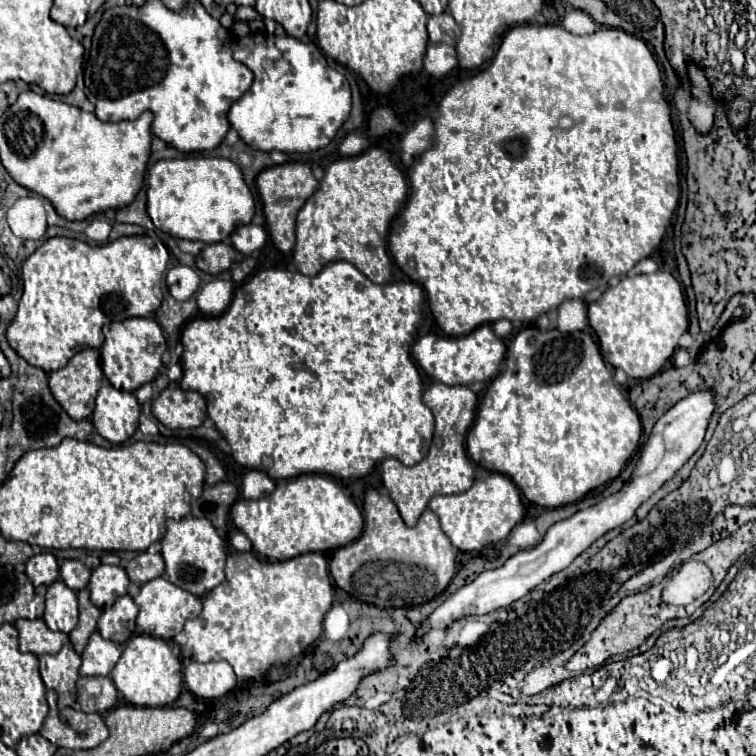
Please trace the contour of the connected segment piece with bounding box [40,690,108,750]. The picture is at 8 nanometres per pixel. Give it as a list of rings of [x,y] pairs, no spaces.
[[[48,690],[46,694],[50,712],[40,728],[40,734],[56,746],[86,750],[96,748],[108,738],[108,728],[100,714],[86,714],[74,708],[58,708],[56,692]]]

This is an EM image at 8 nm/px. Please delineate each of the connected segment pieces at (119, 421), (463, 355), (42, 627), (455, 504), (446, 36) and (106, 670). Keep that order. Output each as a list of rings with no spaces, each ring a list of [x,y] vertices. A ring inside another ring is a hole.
[[[104,384],[96,398],[92,424],[102,438],[112,444],[124,444],[138,428],[140,406],[132,392],[116,390],[112,384]]]
[[[490,324],[478,326],[476,330],[472,330],[466,336],[458,336],[458,338],[434,338],[434,334],[428,334],[424,338],[420,338],[414,346],[412,346],[412,356],[416,358],[418,366],[432,376],[434,380],[454,386],[454,384],[470,384],[470,382],[486,382],[492,380],[498,374],[498,366],[504,360],[504,352],[506,346],[504,342],[494,334]]]
[[[42,618],[34,620],[18,620],[16,624],[20,650],[30,654],[58,654],[68,636],[64,632],[52,632]]]
[[[490,472],[486,478],[476,478],[472,488],[462,494],[434,496],[430,500],[430,510],[440,518],[442,530],[458,550],[482,552],[488,544],[500,542],[510,534],[522,520],[524,504],[520,500],[520,490],[508,476]]]
[[[442,12],[438,16],[428,18],[428,34],[430,42],[446,42],[450,46],[456,46],[460,38],[460,28],[448,12]]]
[[[94,632],[82,652],[80,676],[108,676],[120,658],[120,650],[112,640],[104,640]]]

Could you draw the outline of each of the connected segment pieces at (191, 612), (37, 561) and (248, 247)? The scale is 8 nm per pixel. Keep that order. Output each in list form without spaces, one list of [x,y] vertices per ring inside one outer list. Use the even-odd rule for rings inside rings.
[[[154,578],[146,584],[140,586],[140,594],[134,598],[134,602],[140,606],[140,612],[138,612],[138,618],[136,618],[136,624],[150,636],[156,636],[156,638],[162,638],[162,640],[172,640],[174,634],[178,634],[182,628],[184,628],[184,622],[188,618],[196,618],[202,610],[202,602],[200,598],[192,596],[190,592],[178,588],[176,584],[172,584],[170,580],[166,578]]]
[[[42,552],[32,556],[26,562],[26,576],[34,586],[48,586],[58,580],[58,564],[50,552]]]
[[[246,224],[246,226],[238,226],[238,230],[234,230],[234,234],[230,236],[232,246],[242,252],[242,254],[252,254],[254,250],[262,248],[266,242],[266,228],[264,226],[256,226],[256,224]]]

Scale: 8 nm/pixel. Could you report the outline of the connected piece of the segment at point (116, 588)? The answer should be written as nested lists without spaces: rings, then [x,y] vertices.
[[[98,566],[96,570],[92,570],[90,576],[90,600],[94,602],[94,606],[104,608],[104,606],[112,606],[116,602],[116,598],[124,596],[128,590],[128,576],[124,572],[124,568],[120,566]]]

